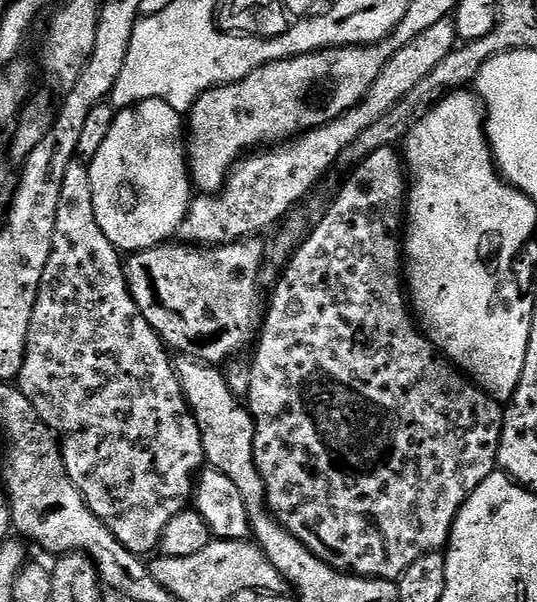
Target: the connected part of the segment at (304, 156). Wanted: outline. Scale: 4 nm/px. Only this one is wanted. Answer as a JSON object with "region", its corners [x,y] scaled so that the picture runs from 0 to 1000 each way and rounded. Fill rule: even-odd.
{"region":[[[842,28],[808,38],[808,45],[799,45],[771,65],[764,65],[764,71],[756,71],[756,78],[743,81],[723,100],[719,111],[711,111],[704,131],[696,131],[696,145],[689,145],[689,151],[654,184],[637,189],[629,198],[609,201],[605,208],[596,208],[590,214],[561,219],[557,228],[534,238],[499,244],[490,251],[477,251],[456,259],[441,267],[426,286],[425,299],[417,302],[417,311],[410,319],[359,326],[346,364],[335,372],[333,392],[345,402],[365,410],[426,407],[430,400],[475,395],[490,380],[503,379],[512,367],[527,369],[566,334],[564,327],[616,284],[618,272],[624,276],[631,269],[637,251],[644,251],[644,244],[652,238],[659,238],[659,231],[667,231],[667,224],[674,224],[674,218],[682,218],[682,211],[704,204],[704,198],[711,198],[711,191],[719,191],[719,184],[726,184],[726,178],[734,178],[734,171],[756,164],[756,156],[780,135],[793,131],[793,125],[801,125],[801,118],[808,118],[808,111],[816,111],[816,105],[823,105],[823,98],[831,98],[831,91],[838,91],[838,85],[847,81],[851,73],[849,37]]]}

